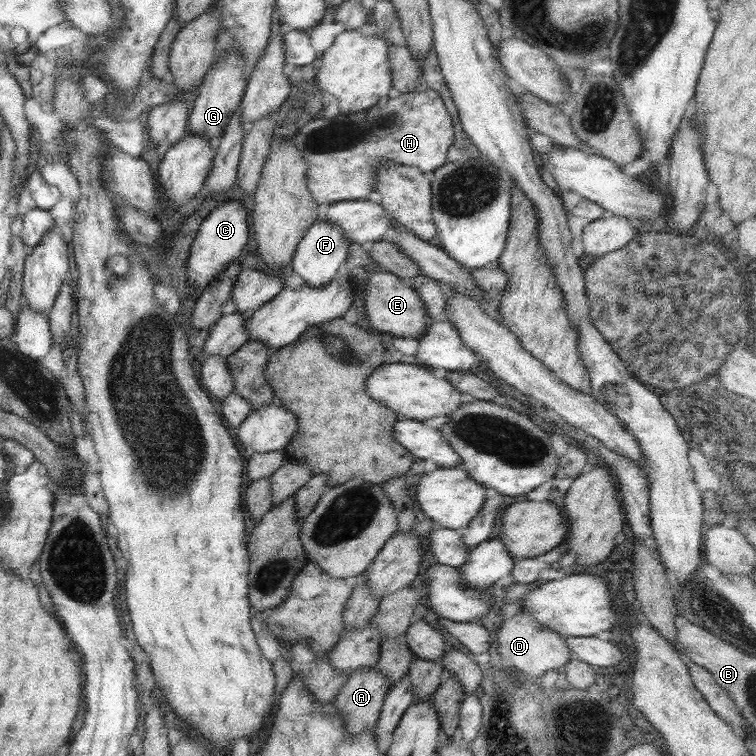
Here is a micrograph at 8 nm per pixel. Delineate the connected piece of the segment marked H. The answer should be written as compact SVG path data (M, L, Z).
M425 89L421 92L411 91L408 93L401 93L401 95L395 98L389 98L383 106L373 105L365 110L355 113L347 113L346 115L343 113L338 113L335 117L332 117L329 120L315 119L309 121L307 124L304 124L301 128L299 128L299 130L295 132L294 136L291 137L293 145L295 145L295 148L299 149L299 152L301 152L301 157L303 157L303 159L305 159L305 163L307 163L307 170L305 170L305 185L307 185L307 191L311 193L311 197L315 199L317 219L319 221L323 221L327 208L329 208L332 204L341 201L360 201L367 198L372 198L373 174L375 174L375 170L379 168L379 164L383 164L383 162L397 162L397 164L403 164L403 166L413 166L415 168L419 168L419 170L423 173L434 171L436 168L439 168L439 166L443 166L446 162L445 153L447 152L447 148L453 144L453 139L454 130L452 127L451 118L449 113L446 111L444 102L437 92L433 92L429 89Z

